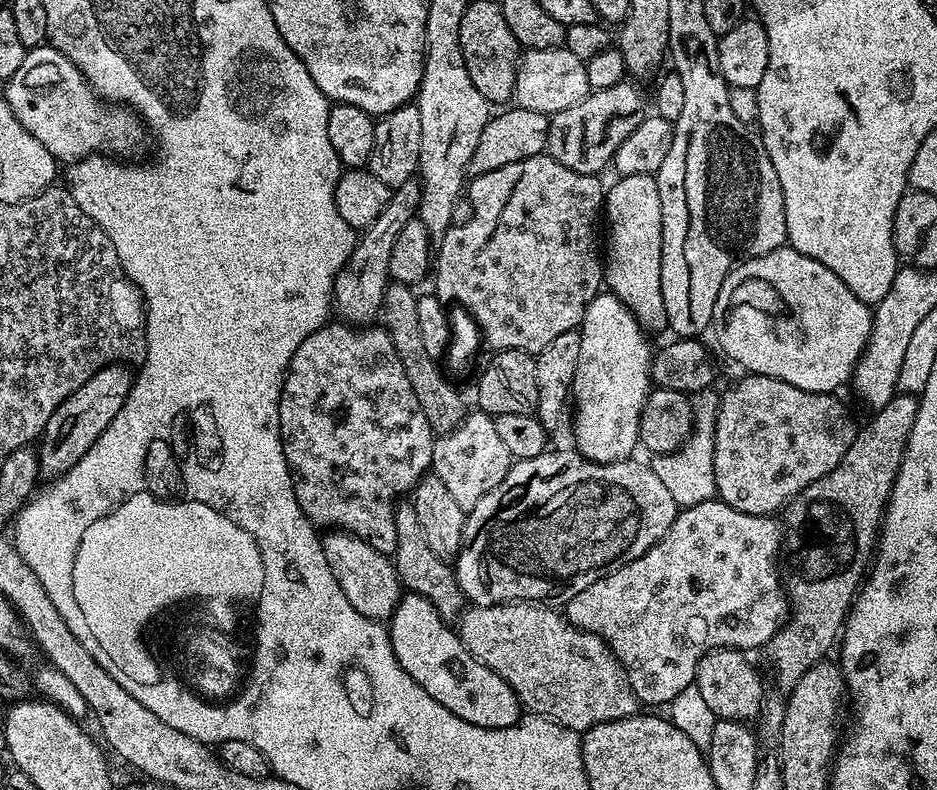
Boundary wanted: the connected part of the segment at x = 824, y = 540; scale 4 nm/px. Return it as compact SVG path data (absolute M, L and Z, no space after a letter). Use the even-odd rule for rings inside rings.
M897 394L893 400L886 402L886 406L875 409L872 421L868 425L861 427L858 434L854 438L854 442L850 446L850 450L846 450L846 454L842 458L842 462L838 462L838 466L834 466L834 470L830 470L828 476L818 478L818 482L810 482L810 486L806 486L806 490L802 490L797 494L790 503L784 505L782 509L782 563L779 565L780 583L784 586L784 591L788 597L790 605L790 618L784 621L784 625L777 630L766 645L766 653L768 652L768 660L772 663L772 672L776 675L778 683L784 687L784 690L791 690L796 683L802 678L802 674L806 674L806 670L810 670L813 666L820 663L829 655L828 651L835 649L838 644L838 637L841 635L844 622L848 619L848 609L852 607L852 601L856 598L856 593L862 587L862 581L865 579L866 573L870 568L870 561L874 556L874 549L878 544L878 529L881 527L884 518L884 509L888 506L888 496L892 492L892 487L896 481L896 472L900 468L900 463L904 457L904 451L908 445L910 438L910 430L914 430L914 418L918 418L918 400L912 394Z

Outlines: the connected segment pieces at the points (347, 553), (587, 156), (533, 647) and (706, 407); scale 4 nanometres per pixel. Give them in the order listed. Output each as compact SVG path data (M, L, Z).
M332 530L321 539L320 545L326 554L326 562L330 562L330 570L334 570L334 578L338 578L338 586L342 586L342 594L346 594L350 606L371 620L391 621L394 610L402 595L402 585L396 565L385 553L374 550L362 538L350 535L349 532Z
M635 83L632 84L612 84L601 92L593 91L582 102L566 110L551 113L547 155L562 162L566 170L574 170L578 174L594 176L603 173L603 168L613 163L613 157L624 139L646 117L646 96L635 88Z
M517 602L495 604L489 608L465 607L458 617L458 635L464 648L478 658L498 678L502 678L514 690L521 705L529 713L548 716L563 728L572 728L583 734L595 724L607 720L622 719L638 712L638 701L628 681L628 675L618 658L608 648L603 636L575 628L567 616L555 607L543 602Z
M705 390L695 393L692 402L692 435L677 452L667 452L651 461L651 468L658 479L670 490L671 497L681 509L706 502L716 496L716 478L714 476L714 430L716 429L716 411L720 409L720 400L715 391Z

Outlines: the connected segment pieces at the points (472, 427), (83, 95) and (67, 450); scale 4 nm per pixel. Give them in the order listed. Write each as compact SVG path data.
M472 410L454 430L437 435L432 446L431 475L442 478L442 483L450 489L450 494L458 506L470 510L494 486L506 478L513 466L510 450L498 438L494 430L494 419L487 412Z
M51 46L29 48L22 66L3 85L2 94L14 110L14 118L50 150L60 162L87 160L89 156L107 154L132 162L144 152L150 133L137 112L131 108L101 100L88 85L88 79L59 50Z
M108 364L60 403L58 410L50 414L43 432L38 437L41 477L55 478L66 474L76 465L78 458L82 458L82 454L86 454L86 450L90 450L90 446L98 442L102 430L106 430L106 426L114 422L114 414L122 410L122 402L126 402L130 394L133 379L134 372L131 367Z

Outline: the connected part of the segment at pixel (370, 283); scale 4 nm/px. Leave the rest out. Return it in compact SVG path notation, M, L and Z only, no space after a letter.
M413 178L395 185L392 188L392 197L386 204L386 210L369 228L359 233L358 242L350 254L350 258L344 263L344 269L336 277L336 286L332 289L334 312L343 323L349 326L368 326L372 320L381 315L384 306L384 291L390 283L388 271L390 270L390 250L394 250L394 238L402 234L402 226L406 222L417 219L420 211L420 199L422 198L422 186L419 179Z

